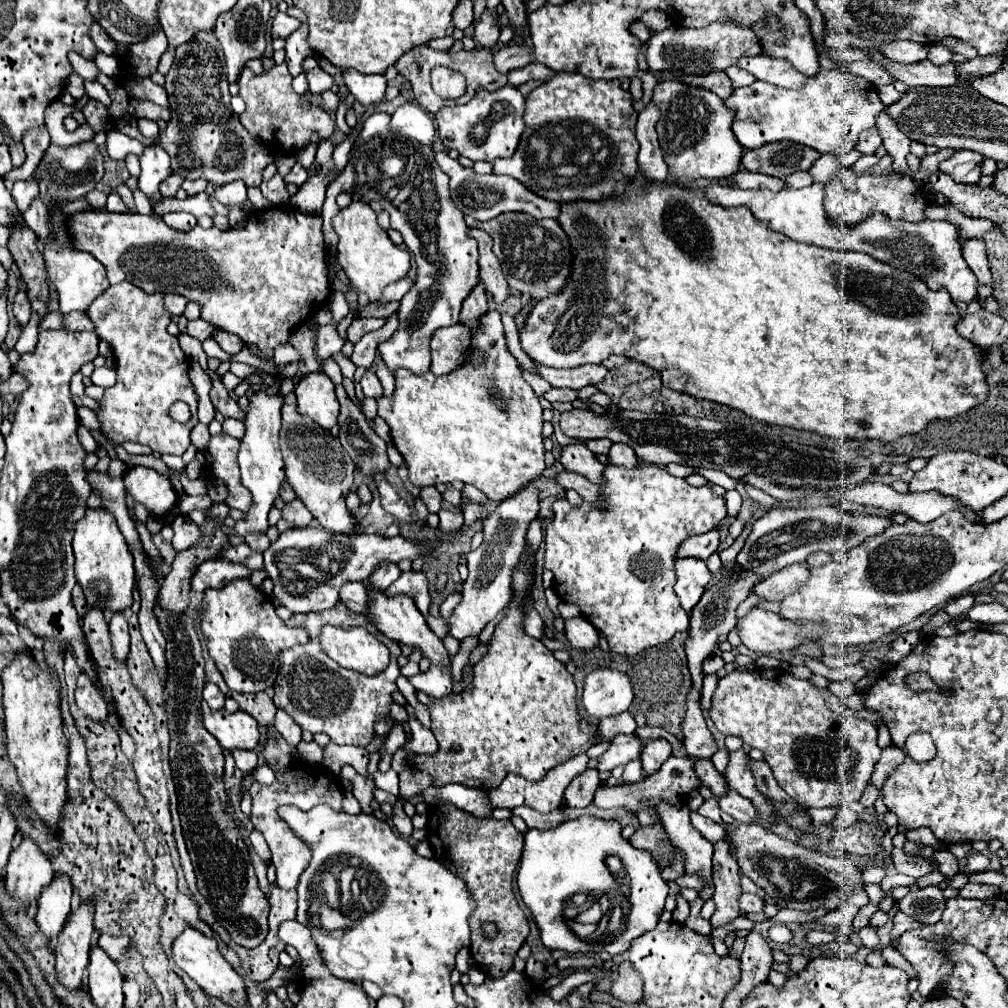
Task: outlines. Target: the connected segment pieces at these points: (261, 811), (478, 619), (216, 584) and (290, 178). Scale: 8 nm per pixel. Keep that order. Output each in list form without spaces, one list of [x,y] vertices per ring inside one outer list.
[[[296,759],[284,773],[276,773],[276,781],[272,785],[262,785],[258,781],[252,781],[248,793],[252,797],[252,825],[256,831],[264,835],[272,851],[272,863],[276,867],[276,885],[282,889],[294,889],[298,885],[302,871],[308,867],[312,859],[312,847],[304,839],[294,835],[294,831],[278,815],[278,807],[295,805],[302,811],[308,811],[316,805],[326,804],[334,811],[342,811],[342,799],[344,799],[342,783],[324,765],[310,765],[304,763],[302,759]]]
[[[534,485],[524,487],[516,495],[504,499],[498,509],[488,513],[482,519],[482,533],[484,541],[482,545],[468,553],[468,579],[462,585],[462,603],[456,607],[454,615],[448,619],[450,625],[450,635],[456,639],[464,639],[468,635],[480,633],[490,619],[496,617],[498,611],[508,607],[508,603],[514,599],[512,591],[512,573],[520,561],[520,555],[526,545],[526,531],[534,519],[538,519],[540,513],[540,499],[538,499],[540,489]]]
[[[210,559],[204,561],[194,577],[192,577],[192,589],[194,591],[206,591],[208,587],[212,589],[222,589],[234,579],[250,579],[252,571],[242,565],[242,563],[232,563],[226,559]]]
[[[296,163],[296,165],[290,169],[290,173],[284,175],[284,181],[286,181],[286,183],[296,183],[298,187],[300,187],[306,179],[308,179],[308,171],[306,171],[300,163]]]

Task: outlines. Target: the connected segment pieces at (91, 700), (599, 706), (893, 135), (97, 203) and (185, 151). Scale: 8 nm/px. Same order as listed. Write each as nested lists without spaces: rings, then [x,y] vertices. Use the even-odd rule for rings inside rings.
[[[82,671],[78,677],[78,685],[76,685],[76,705],[90,717],[96,721],[106,721],[108,717],[108,705],[104,695],[100,693],[102,689]]]
[[[594,669],[584,679],[582,703],[590,717],[614,717],[634,701],[634,687],[628,675],[614,669]]]
[[[886,109],[880,111],[880,115],[876,117],[876,129],[882,135],[888,155],[892,157],[894,171],[902,173],[902,175],[912,175],[912,171],[908,169],[908,163],[906,163],[906,155],[910,153],[910,139],[896,127],[894,119],[888,115]]]
[[[98,189],[90,191],[90,193],[86,195],[86,199],[88,199],[90,207],[96,209],[96,211],[100,211],[100,209],[106,207],[106,193],[102,193],[102,191],[98,191]]]
[[[198,31],[188,43],[176,49],[176,59],[166,75],[164,87],[170,99],[170,121],[168,121],[168,127],[160,131],[160,145],[172,159],[172,171],[178,175],[184,175],[184,179],[210,181],[210,169],[226,169],[222,177],[230,177],[230,181],[242,179],[248,187],[258,187],[262,183],[262,171],[272,161],[272,155],[264,147],[264,143],[260,143],[260,139],[252,137],[242,127],[242,123],[238,121],[238,115],[230,109],[226,61],[214,31]]]

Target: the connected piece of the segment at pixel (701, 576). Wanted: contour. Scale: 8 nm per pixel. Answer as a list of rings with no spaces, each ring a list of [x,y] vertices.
[[[676,559],[676,577],[676,595],[680,597],[684,611],[690,613],[710,581],[710,571],[700,559]]]

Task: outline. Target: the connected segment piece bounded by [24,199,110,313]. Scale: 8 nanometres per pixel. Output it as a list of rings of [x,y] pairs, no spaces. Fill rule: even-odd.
[[[36,199],[30,209],[24,213],[24,219],[28,223],[28,227],[38,235],[40,243],[42,243],[42,253],[44,253],[44,261],[46,261],[46,271],[48,271],[48,283],[52,287],[52,291],[56,293],[58,297],[58,303],[60,303],[60,311],[64,313],[72,313],[72,311],[80,311],[80,313],[86,313],[86,309],[90,307],[90,303],[100,297],[108,287],[108,277],[106,277],[106,271],[102,267],[100,261],[96,261],[92,255],[88,253],[80,253],[80,251],[70,251],[70,247],[66,245],[60,245],[50,229],[50,213],[48,213],[48,207]]]

